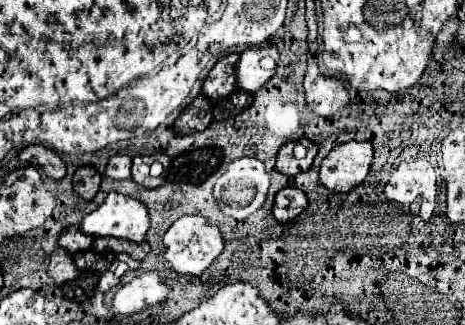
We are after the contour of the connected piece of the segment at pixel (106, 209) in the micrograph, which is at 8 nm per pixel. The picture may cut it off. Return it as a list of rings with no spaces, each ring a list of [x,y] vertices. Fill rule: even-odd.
[[[108,193],[106,201],[86,215],[80,229],[92,237],[116,237],[142,243],[150,227],[148,209],[140,199]]]

